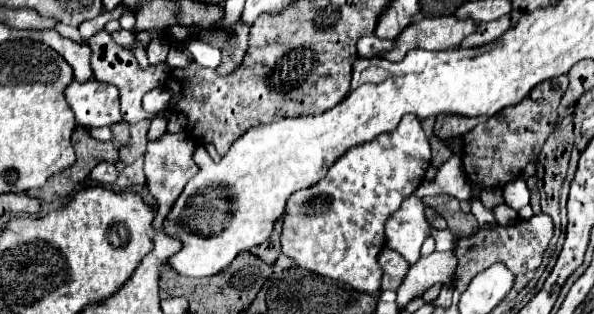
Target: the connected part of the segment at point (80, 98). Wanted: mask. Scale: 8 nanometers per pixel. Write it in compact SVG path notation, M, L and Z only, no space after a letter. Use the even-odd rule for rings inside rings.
M73 79L65 89L65 97L77 123L87 129L109 127L121 121L119 89L111 83L101 83L97 79L79 83Z

